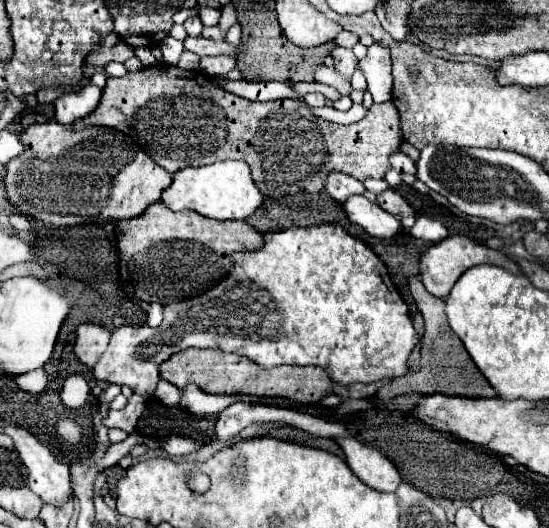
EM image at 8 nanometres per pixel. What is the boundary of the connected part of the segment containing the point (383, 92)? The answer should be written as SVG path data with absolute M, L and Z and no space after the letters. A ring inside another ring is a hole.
M374 43L368 51L368 55L360 61L360 69L364 71L373 101L375 103L390 101L390 97L392 97L392 67L390 67L388 51L382 45Z

